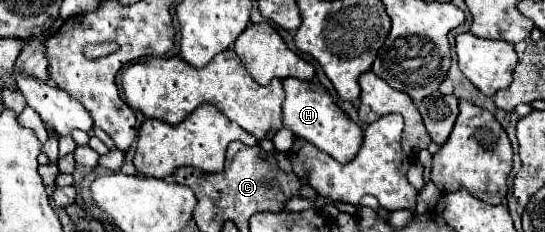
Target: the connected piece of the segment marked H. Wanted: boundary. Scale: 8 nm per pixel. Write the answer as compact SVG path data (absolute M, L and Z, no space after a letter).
M285 79L285 103L283 103L283 125L295 133L295 137L301 137L309 143L313 143L317 149L325 151L339 163L349 163L361 143L363 143L363 131L357 123L353 123L331 99L327 89L319 81L299 81L299 79Z

